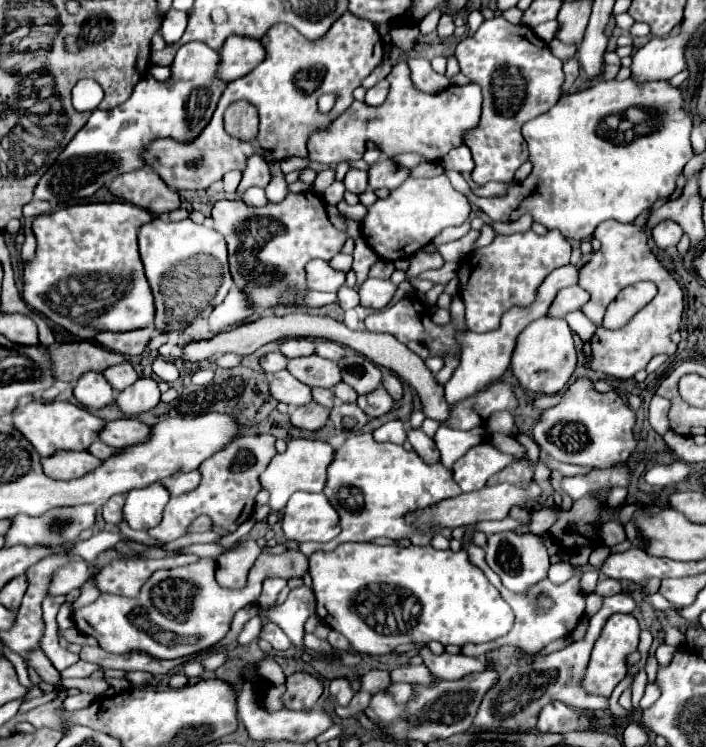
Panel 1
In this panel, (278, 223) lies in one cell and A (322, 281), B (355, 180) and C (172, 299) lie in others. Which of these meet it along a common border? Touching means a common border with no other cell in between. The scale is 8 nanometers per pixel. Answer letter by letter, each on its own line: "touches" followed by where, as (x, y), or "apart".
A: touches (306, 265)
B: apart
C: touches (223, 238)

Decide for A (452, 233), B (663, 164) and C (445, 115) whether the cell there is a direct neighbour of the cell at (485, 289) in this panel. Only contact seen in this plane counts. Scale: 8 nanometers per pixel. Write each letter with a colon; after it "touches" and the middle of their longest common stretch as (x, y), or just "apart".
A: apart
B: touches (563, 236)
C: apart

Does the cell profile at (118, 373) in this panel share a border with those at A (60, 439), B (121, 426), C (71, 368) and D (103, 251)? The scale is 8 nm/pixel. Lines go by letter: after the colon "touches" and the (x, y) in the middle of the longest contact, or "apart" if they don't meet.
A: apart
B: apart
C: touches (113, 366)
D: apart

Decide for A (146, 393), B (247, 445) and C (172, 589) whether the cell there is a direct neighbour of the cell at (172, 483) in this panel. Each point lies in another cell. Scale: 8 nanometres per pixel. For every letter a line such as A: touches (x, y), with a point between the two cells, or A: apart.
A: apart
B: touches (190, 490)
C: apart

